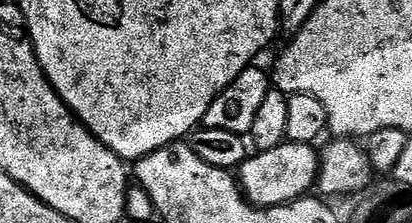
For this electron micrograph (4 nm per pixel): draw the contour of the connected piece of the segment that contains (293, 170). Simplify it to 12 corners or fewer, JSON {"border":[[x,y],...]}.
{"border":[[311,143],[256,151],[238,168],[254,207],[280,207],[315,188]]}

